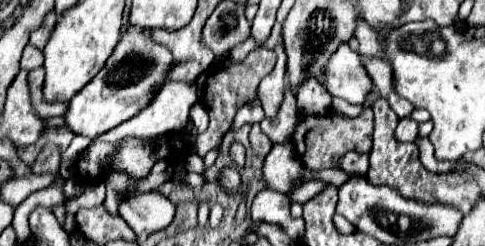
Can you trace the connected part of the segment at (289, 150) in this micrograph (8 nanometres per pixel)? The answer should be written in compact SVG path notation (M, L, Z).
M293 142L289 144L277 144L273 150L267 154L263 162L263 178L269 188L275 188L277 192L289 192L297 180L322 180L331 183L337 187L344 184L349 176L338 169L325 169L315 171L309 168L303 168L299 154L293 148Z

